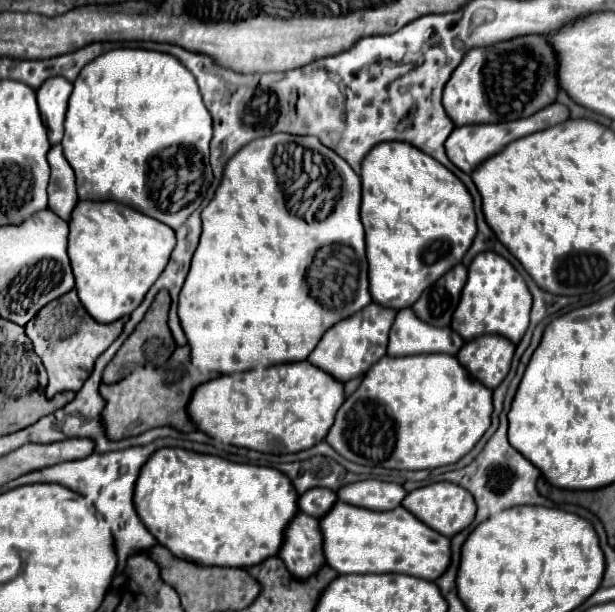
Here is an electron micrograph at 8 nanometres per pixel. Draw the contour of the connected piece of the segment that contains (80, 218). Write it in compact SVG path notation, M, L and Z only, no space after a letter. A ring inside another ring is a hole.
M80 200L70 214L68 226L68 256L76 278L78 298L88 314L104 324L110 324L140 306L176 246L176 236L170 226L148 218L122 202Z

